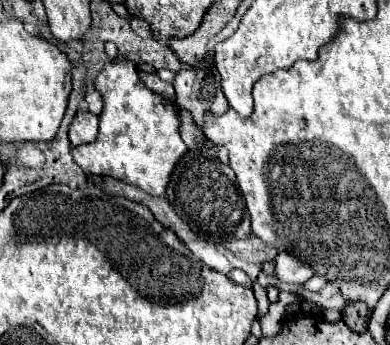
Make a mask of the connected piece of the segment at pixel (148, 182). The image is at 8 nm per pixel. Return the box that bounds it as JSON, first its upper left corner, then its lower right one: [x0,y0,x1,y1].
[71,59,189,197]

